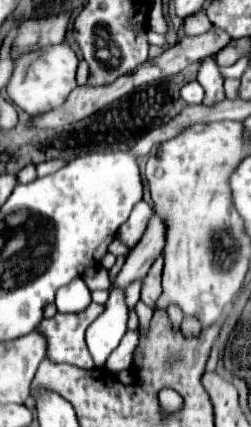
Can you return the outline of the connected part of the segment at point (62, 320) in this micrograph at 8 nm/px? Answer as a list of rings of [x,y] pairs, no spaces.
[[[92,302],[78,314],[56,314],[44,318],[36,330],[46,338],[46,358],[52,362],[66,362],[78,368],[94,368],[90,352],[84,342],[86,328],[104,312],[104,304]]]

